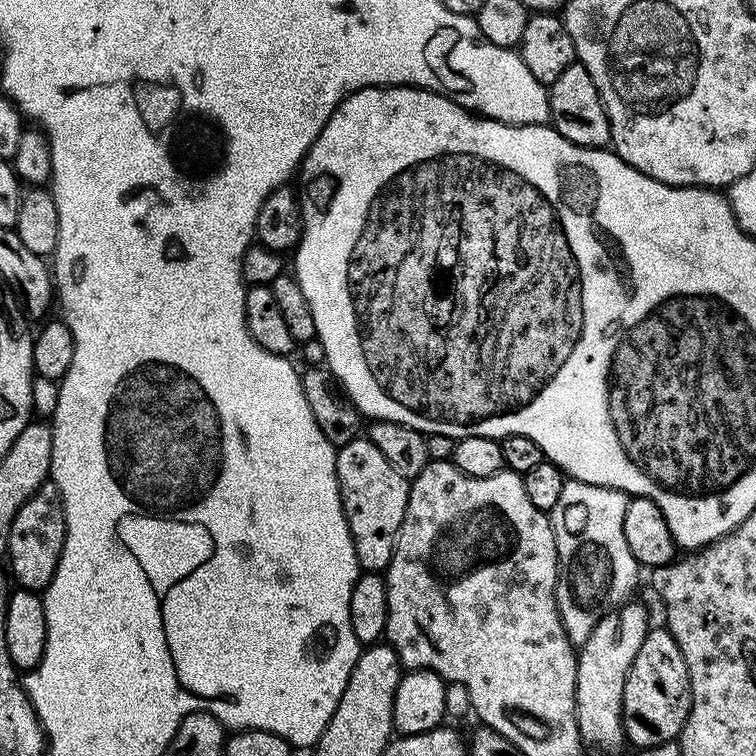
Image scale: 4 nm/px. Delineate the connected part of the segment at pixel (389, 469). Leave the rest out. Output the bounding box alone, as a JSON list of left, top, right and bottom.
[336,438,410,573]

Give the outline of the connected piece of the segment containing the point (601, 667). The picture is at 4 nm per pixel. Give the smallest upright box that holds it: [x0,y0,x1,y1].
[576,602,650,748]

